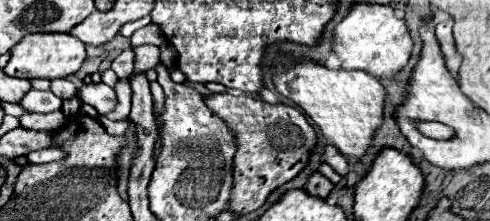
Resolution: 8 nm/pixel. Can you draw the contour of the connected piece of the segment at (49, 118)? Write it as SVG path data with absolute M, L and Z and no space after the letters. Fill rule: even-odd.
M53 111L53 113L27 113L21 117L21 127L35 129L35 131L57 131L65 123L63 111Z

